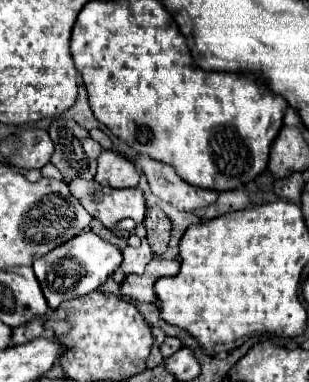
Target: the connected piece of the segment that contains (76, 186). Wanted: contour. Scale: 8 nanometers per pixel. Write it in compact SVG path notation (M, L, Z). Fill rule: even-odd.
M75 178L69 182L69 190L81 202L81 206L109 230L113 230L123 218L131 218L137 224L141 224L145 218L147 206L139 188L115 190L101 186L95 180Z

